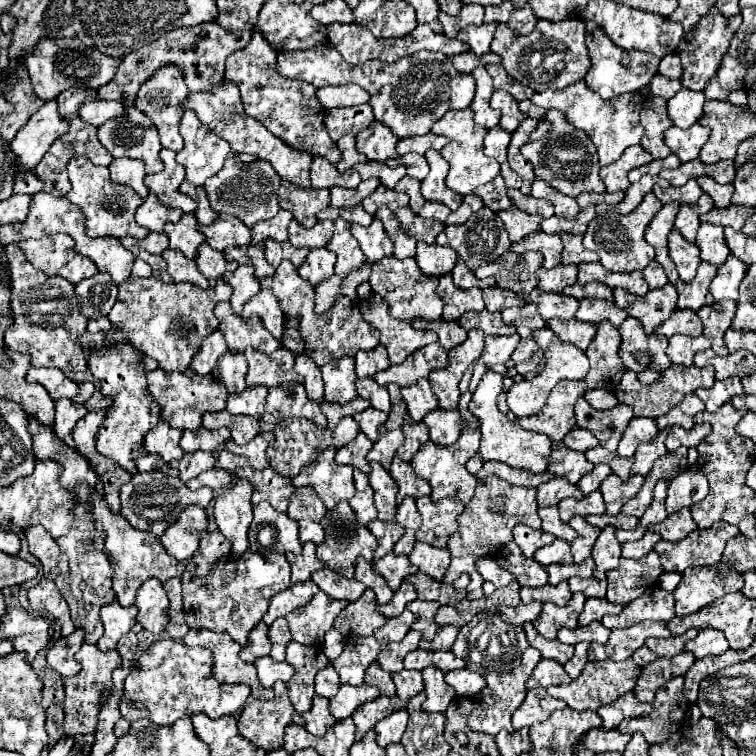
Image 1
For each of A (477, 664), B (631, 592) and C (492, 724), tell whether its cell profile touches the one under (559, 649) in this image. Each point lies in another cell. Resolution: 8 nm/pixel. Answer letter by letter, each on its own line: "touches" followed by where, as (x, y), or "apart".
A: touches (525, 633)
B: apart
C: touches (536, 649)

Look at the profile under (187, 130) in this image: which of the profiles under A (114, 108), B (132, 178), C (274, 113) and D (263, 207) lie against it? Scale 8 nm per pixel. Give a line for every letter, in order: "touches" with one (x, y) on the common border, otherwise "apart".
A: apart
B: apart
C: apart
D: touches (218, 170)

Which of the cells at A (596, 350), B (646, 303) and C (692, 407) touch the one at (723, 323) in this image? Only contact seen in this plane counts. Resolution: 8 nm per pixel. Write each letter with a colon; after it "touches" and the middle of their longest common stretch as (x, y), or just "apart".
A: apart
B: apart
C: apart

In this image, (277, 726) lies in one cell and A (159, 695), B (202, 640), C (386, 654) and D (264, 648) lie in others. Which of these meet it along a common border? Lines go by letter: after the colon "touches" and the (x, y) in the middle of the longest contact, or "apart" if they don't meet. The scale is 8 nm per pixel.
A: touches (242, 708)
B: touches (269, 699)
C: apart
D: apart

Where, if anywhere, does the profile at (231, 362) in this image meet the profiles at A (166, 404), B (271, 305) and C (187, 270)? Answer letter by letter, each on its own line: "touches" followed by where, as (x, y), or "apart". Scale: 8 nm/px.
A: touches (220, 383)
B: apart
C: apart

